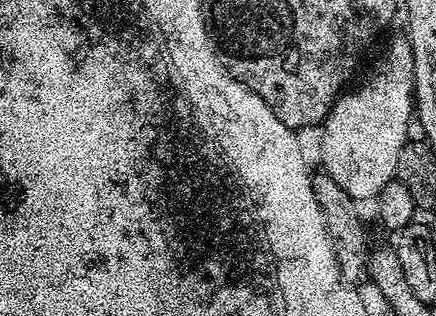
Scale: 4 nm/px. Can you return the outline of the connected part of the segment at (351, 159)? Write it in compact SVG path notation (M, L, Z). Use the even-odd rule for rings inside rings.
M407 35L391 36L387 37L388 45L385 46L380 61L373 66L372 73L353 92L348 90L336 97L328 117L319 129L323 171L358 202L375 201L382 186L396 179L398 154L402 146L408 143L407 126L414 120L414 50Z

